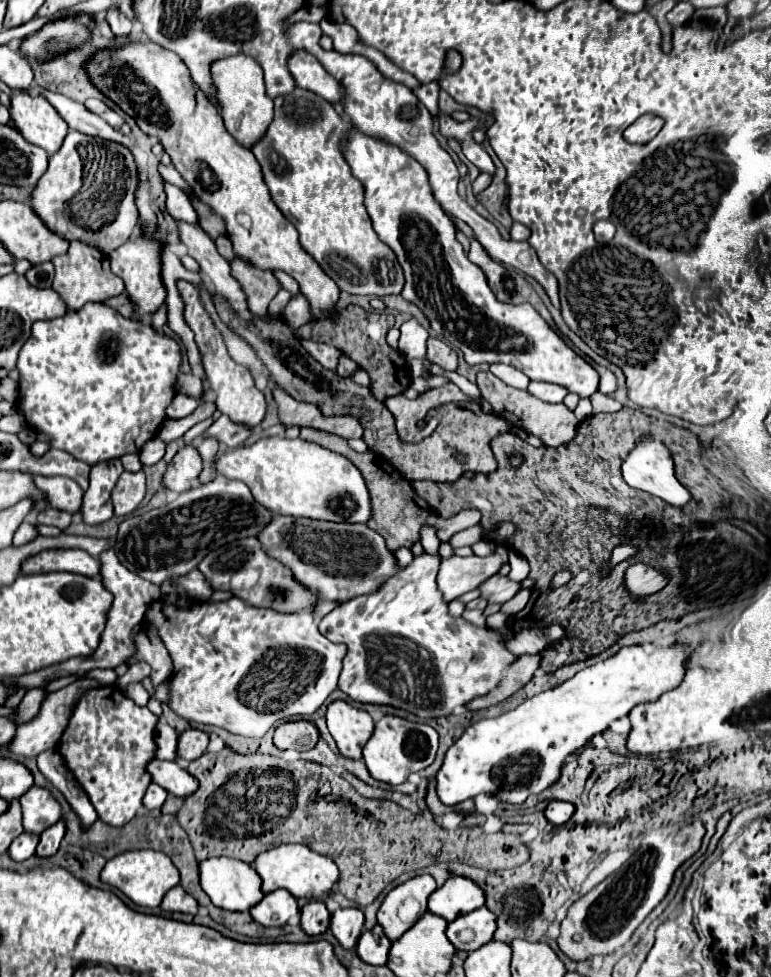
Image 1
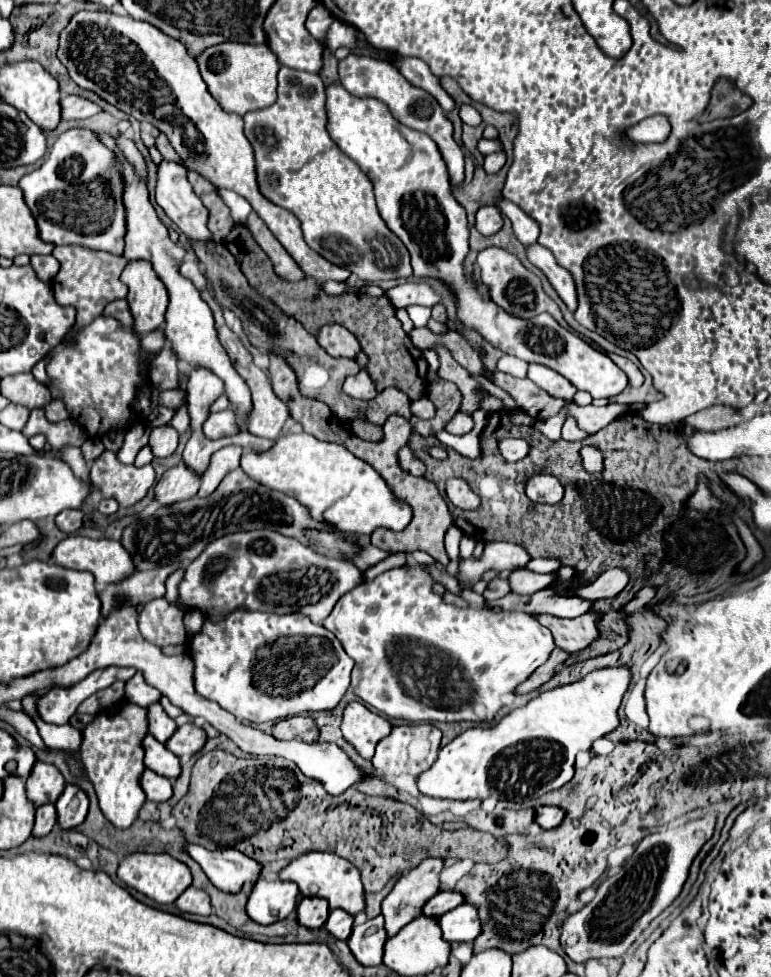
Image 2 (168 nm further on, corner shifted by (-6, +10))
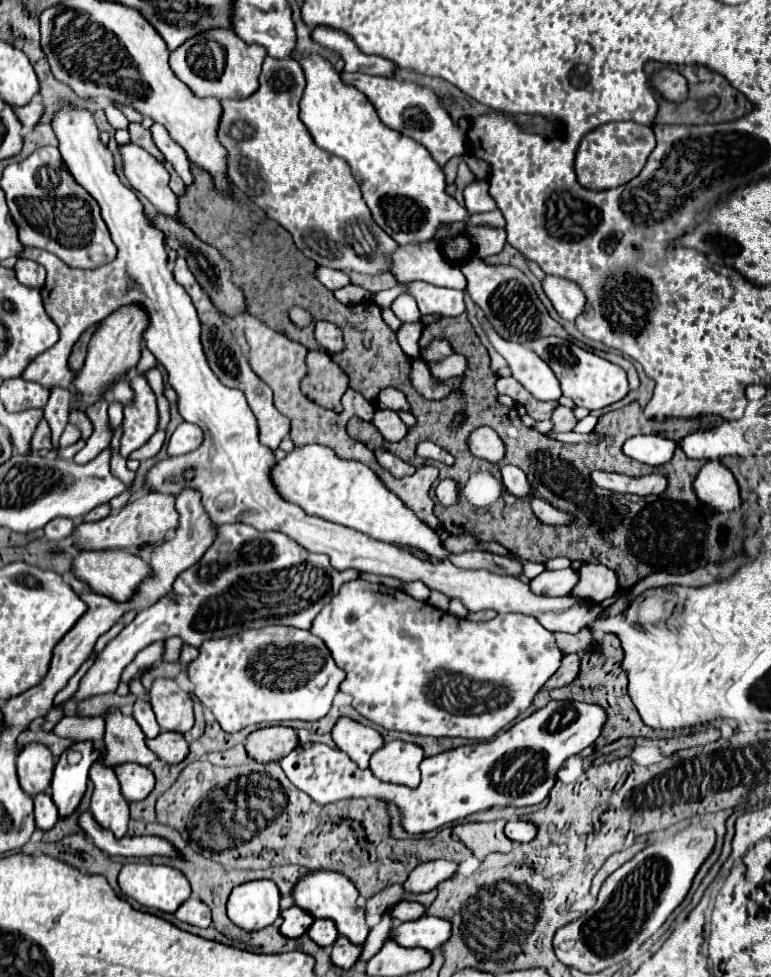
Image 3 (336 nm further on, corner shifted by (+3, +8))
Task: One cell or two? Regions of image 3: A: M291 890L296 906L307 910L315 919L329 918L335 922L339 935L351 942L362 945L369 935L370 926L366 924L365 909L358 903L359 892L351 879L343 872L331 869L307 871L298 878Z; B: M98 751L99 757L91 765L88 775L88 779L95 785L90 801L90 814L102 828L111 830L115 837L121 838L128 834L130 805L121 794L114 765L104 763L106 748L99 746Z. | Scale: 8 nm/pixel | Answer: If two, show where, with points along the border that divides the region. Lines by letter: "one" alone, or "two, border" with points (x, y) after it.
A: one
B: one

